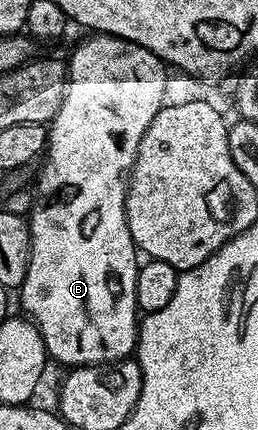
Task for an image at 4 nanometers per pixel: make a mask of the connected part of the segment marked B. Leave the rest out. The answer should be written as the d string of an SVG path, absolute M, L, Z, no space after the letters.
M93 34L72 55L72 60L67 60L68 84L64 90L64 100L53 117L48 127L48 146L46 158L43 160L44 168L36 179L32 210L27 216L28 232L32 238L32 248L28 258L28 268L24 283L18 288L20 303L24 306L23 314L36 324L44 342L44 349L53 360L68 363L69 368L90 367L93 363L114 363L127 359L136 350L136 336L138 334L138 308L136 305L136 273L138 270L138 248L132 239L132 234L126 221L126 205L124 196L126 184L134 161L136 150L154 117L165 106L164 90L168 87L168 79L164 76L166 65L150 49L137 43L127 43L125 39L117 39L115 35Z

